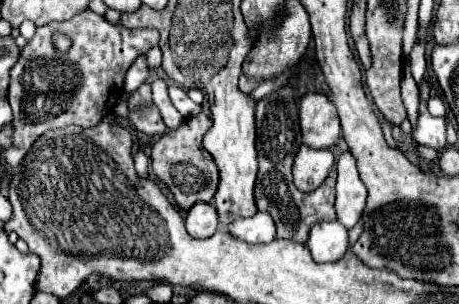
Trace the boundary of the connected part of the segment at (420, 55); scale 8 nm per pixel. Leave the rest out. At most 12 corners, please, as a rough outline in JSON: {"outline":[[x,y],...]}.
{"outline":[[431,30],[423,44],[409,54],[409,70],[417,82],[425,76],[425,44],[431,40]]}

